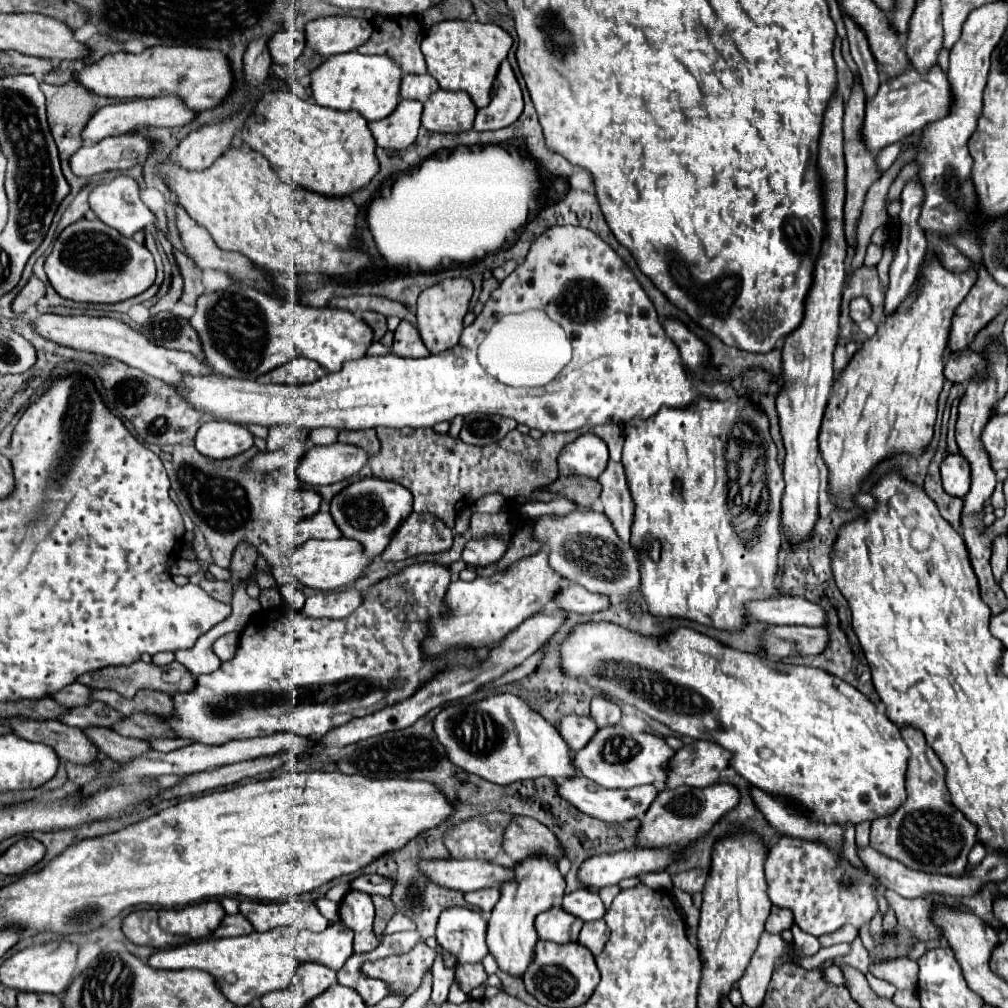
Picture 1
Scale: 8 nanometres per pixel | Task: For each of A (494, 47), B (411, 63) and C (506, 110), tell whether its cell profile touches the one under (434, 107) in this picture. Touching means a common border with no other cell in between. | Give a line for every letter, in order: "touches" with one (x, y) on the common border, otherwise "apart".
A: touches (462, 91)
B: apart
C: touches (474, 118)

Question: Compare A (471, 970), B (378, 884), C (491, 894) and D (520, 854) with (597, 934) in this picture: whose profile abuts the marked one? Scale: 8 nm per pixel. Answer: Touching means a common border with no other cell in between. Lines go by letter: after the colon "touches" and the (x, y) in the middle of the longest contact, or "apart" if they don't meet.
A: apart
B: apart
C: apart
D: apart

